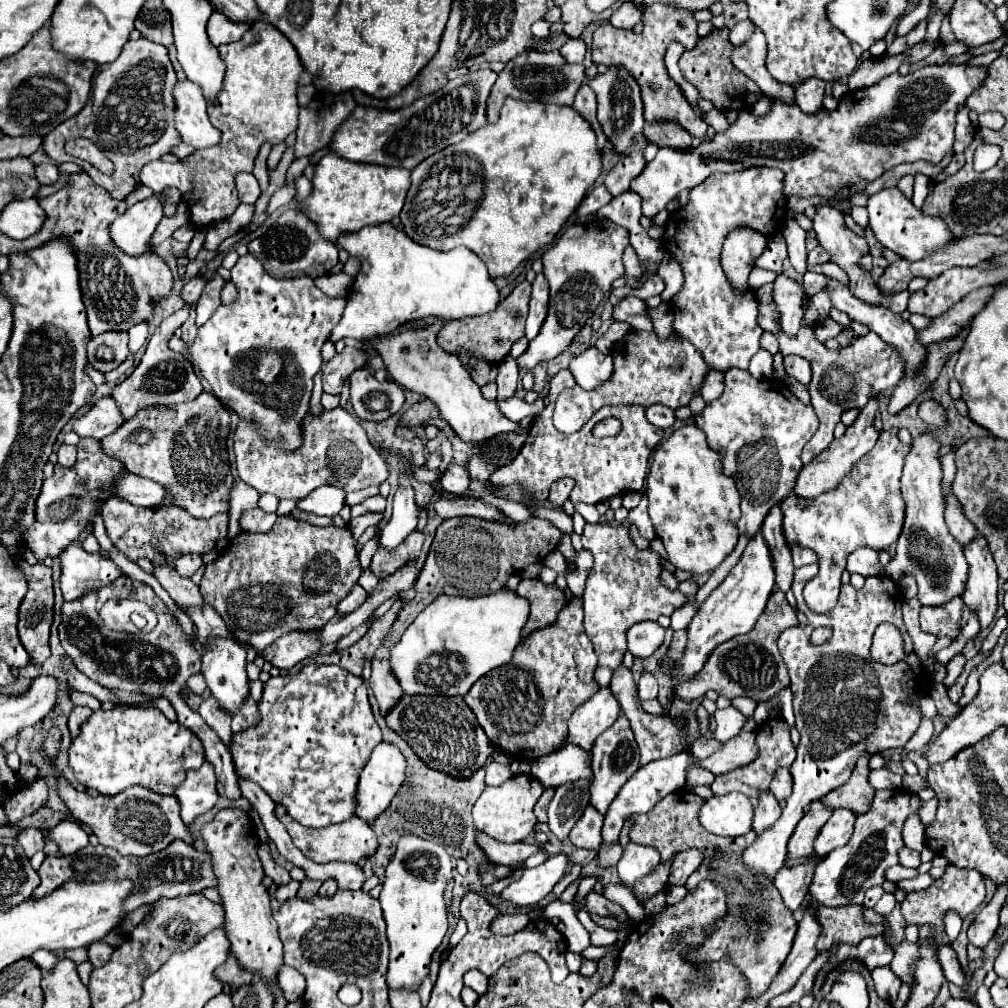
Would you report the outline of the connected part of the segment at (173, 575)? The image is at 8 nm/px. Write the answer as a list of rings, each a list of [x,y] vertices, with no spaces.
[[[154,565],[154,577],[170,593],[170,597],[178,605],[182,605],[184,609],[202,607],[204,605],[204,599],[200,595],[198,585],[194,585],[190,579],[180,577],[176,571],[172,571],[172,569],[156,569],[156,565]]]

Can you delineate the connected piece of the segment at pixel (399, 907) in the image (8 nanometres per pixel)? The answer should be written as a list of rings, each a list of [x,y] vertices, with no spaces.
[[[406,835],[398,841],[398,849],[384,873],[384,889],[380,905],[388,925],[390,967],[386,975],[388,989],[418,991],[422,979],[430,973],[430,961],[448,933],[448,909],[444,891],[452,881],[450,855],[438,843]]]

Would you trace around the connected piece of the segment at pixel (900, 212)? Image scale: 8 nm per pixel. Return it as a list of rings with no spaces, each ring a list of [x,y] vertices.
[[[898,187],[884,189],[868,199],[868,213],[870,213],[870,229],[878,237],[878,241],[898,253],[902,259],[914,263],[920,261],[936,251],[946,251],[950,243],[954,243],[958,237],[948,229],[946,221],[942,217],[930,217],[924,215],[920,209],[912,205],[910,199],[906,199]]]

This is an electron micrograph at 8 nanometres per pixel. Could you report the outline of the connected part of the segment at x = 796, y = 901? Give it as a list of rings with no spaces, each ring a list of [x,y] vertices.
[[[808,857],[808,861],[804,863],[798,863],[794,867],[782,867],[774,881],[776,881],[776,887],[780,889],[780,895],[784,899],[784,903],[796,911],[804,897],[808,895],[808,887],[812,883],[812,877],[814,877],[814,869],[818,865],[818,857]]]

